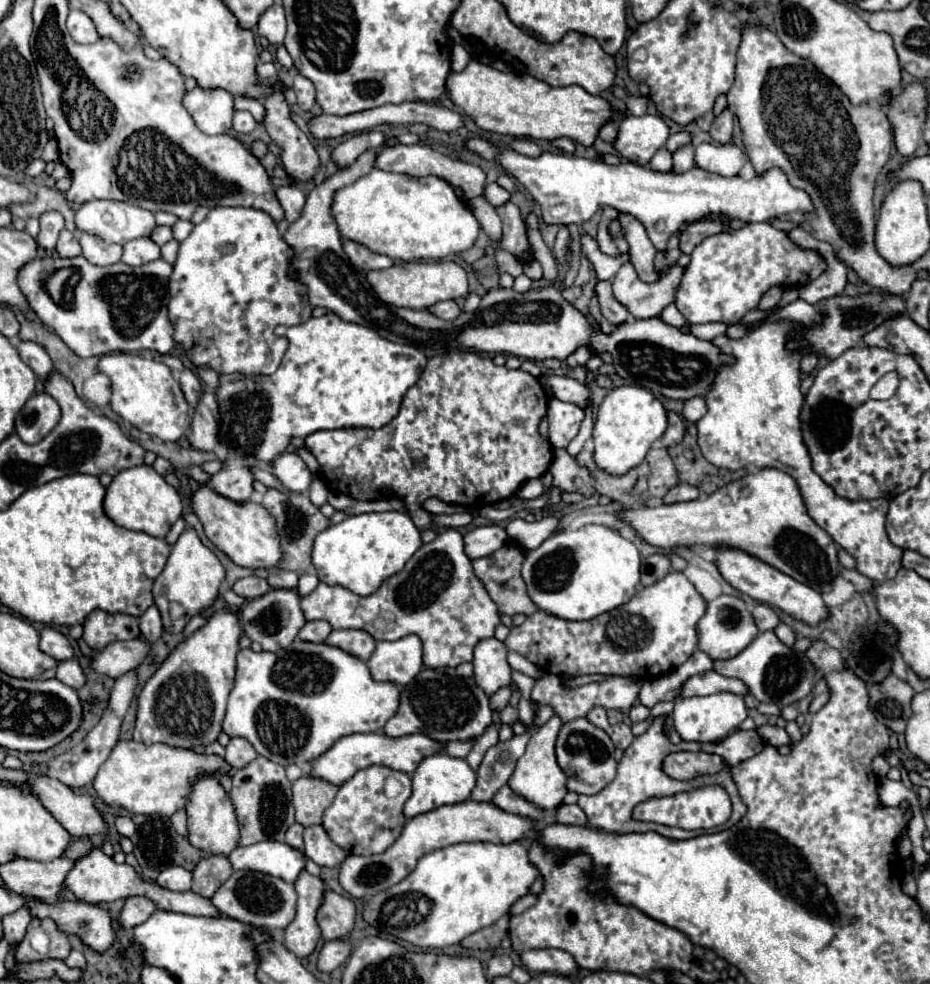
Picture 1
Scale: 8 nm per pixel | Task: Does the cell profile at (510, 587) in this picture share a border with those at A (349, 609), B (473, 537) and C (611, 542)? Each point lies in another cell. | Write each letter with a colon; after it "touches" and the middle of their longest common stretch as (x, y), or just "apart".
A: touches (485, 588)
B: touches (490, 554)
C: touches (525, 583)

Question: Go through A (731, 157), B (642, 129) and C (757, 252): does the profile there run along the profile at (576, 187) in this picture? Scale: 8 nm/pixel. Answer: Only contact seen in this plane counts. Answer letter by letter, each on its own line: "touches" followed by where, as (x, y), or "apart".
A: touches (716, 173)
B: touches (635, 162)
C: touches (758, 221)

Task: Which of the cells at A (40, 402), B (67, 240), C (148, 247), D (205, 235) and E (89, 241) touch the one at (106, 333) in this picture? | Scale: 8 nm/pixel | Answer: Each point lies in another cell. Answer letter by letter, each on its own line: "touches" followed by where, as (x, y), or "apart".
A: apart
B: touches (67, 257)
C: touches (139, 266)
D: touches (167, 308)
E: touches (97, 264)

